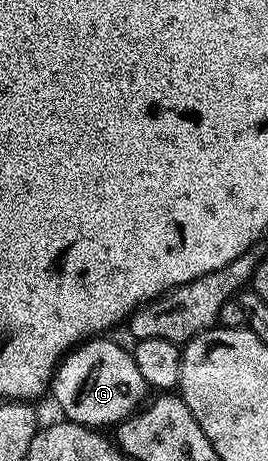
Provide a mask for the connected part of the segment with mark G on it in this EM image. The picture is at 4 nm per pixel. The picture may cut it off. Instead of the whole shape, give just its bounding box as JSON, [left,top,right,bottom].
[50,338,150,430]

